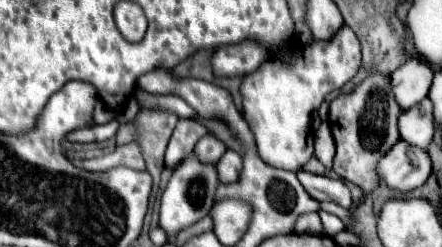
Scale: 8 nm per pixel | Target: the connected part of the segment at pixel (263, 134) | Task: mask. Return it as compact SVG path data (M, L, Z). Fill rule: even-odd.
M345 25L331 41L313 41L309 47L293 47L291 67L267 61L257 71L249 73L241 85L243 117L255 135L261 159L277 169L297 173L313 157L311 111L323 103L327 93L337 91L351 81L359 65L359 39Z

